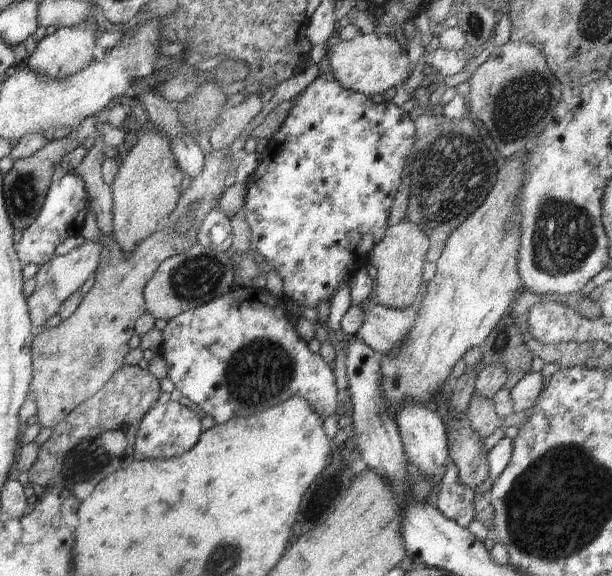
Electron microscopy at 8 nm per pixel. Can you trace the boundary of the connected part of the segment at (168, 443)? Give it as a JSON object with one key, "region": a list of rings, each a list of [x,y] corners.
{"region":[[[177,401],[156,404],[142,419],[134,442],[134,460],[170,459],[189,452],[200,440],[201,421],[196,415],[195,408],[185,407]]]}

